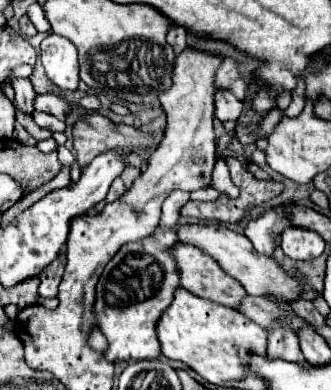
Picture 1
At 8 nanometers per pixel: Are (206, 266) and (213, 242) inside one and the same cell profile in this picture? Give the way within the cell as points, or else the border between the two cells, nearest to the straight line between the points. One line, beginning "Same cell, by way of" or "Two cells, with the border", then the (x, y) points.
Two cells, with the border (179, 242), (193, 245), (206, 252), (210, 257), (213, 257), (214, 261), (217, 261), (218, 265), (228, 275), (235, 277), (243, 285), (247, 294)

